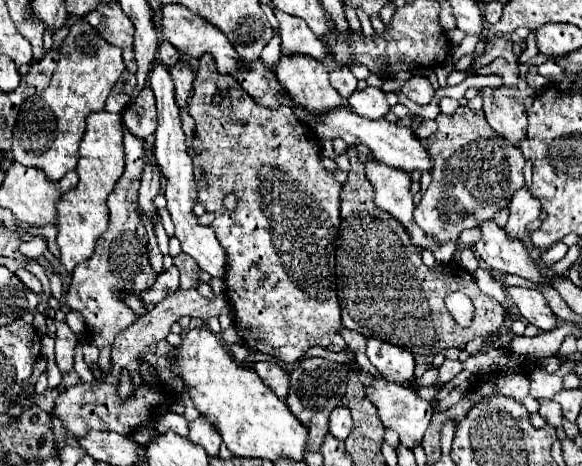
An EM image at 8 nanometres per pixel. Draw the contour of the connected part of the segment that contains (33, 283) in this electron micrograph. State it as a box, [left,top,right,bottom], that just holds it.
[16,268,42,294]

